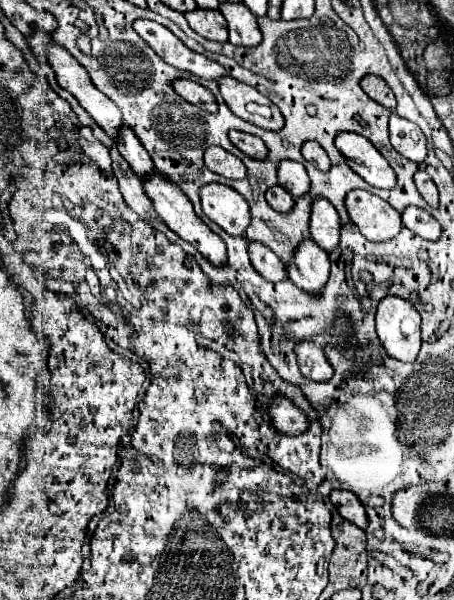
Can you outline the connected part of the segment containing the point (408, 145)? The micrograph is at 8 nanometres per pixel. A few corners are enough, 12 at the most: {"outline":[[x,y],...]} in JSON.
{"outline":[[390,115],[390,143],[410,161],[426,159],[426,137],[412,121]]}

